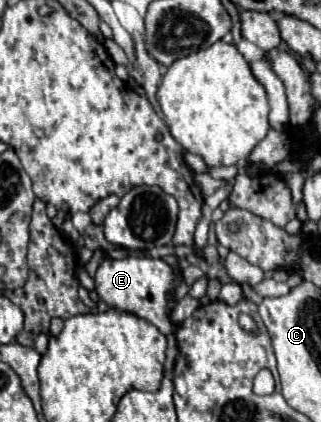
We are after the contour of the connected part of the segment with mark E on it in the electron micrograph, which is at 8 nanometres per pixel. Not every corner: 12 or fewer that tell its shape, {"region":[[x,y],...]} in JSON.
{"region":[[105,258],[95,274],[103,302],[163,334],[175,290],[161,258]]}

